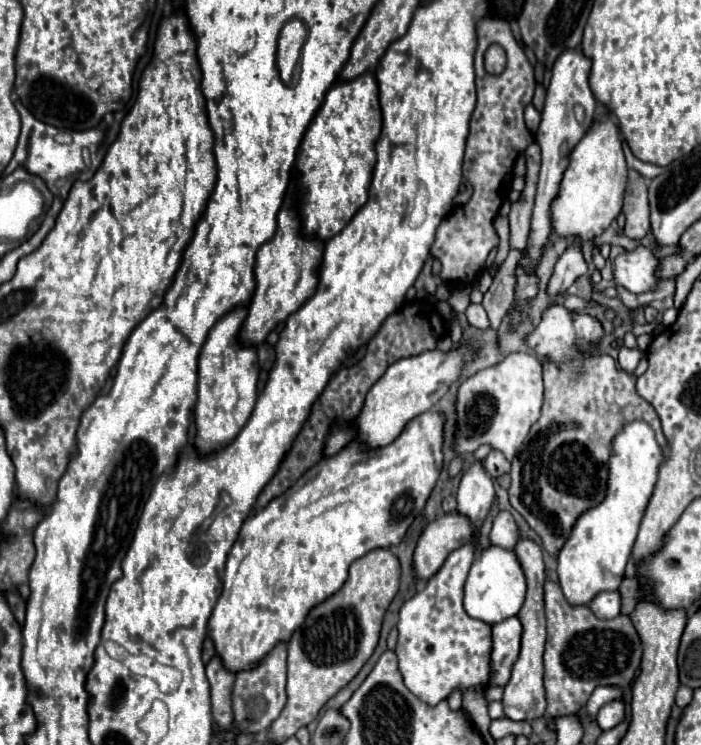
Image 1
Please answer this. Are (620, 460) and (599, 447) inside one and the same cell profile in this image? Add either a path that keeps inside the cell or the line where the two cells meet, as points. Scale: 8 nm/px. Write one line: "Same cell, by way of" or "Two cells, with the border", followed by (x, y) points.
Two cells, with the border (606, 497), (608, 478), (607, 462), (611, 457), (611, 446), (613, 443), (613, 438), (623, 429), (623, 426), (625, 426), (625, 424), (633, 422)

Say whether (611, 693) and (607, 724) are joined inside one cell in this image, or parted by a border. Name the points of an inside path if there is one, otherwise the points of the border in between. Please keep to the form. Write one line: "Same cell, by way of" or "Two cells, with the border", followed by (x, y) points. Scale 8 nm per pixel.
Two cells, with the border (596, 719), (597, 712), (605, 704), (613, 702), (613, 700), (622, 699)

